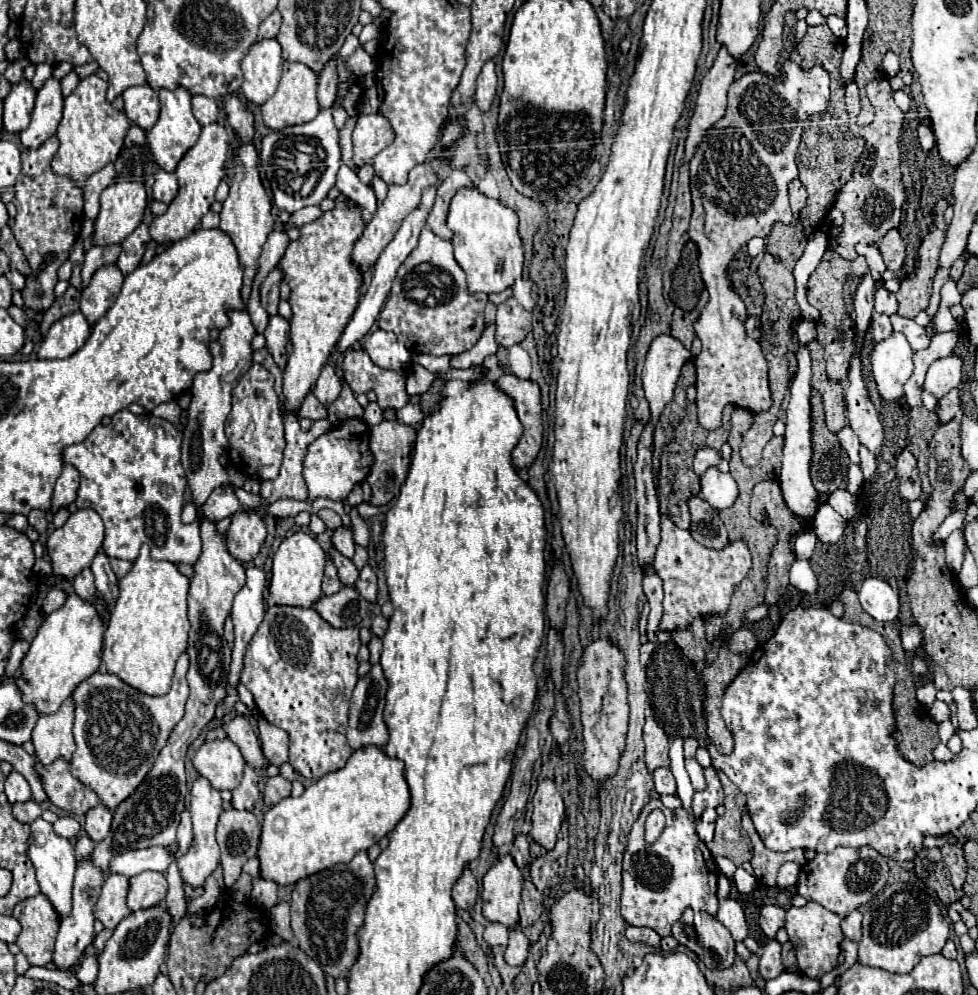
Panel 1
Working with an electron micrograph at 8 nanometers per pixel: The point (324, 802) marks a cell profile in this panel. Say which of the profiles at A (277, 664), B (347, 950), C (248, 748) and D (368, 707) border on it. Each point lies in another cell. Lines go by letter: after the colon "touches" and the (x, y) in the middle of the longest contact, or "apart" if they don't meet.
A: touches (333, 770)
B: touches (330, 867)
C: apart
D: touches (369, 744)

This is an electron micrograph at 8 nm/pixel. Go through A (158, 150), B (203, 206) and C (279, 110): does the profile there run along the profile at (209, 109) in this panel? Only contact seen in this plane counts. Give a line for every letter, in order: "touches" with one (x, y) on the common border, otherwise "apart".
A: touches (193, 114)
B: touches (210, 123)
C: apart

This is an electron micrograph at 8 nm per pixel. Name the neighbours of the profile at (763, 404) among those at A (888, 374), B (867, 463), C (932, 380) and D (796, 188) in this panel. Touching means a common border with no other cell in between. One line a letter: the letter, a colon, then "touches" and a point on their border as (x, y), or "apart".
A: apart
B: apart
C: apart
D: touches (788, 196)

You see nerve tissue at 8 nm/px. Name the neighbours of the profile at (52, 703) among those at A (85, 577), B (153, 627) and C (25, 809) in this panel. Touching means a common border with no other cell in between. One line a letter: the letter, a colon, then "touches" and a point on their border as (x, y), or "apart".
A: touches (78, 594)
B: touches (102, 645)
C: apart

